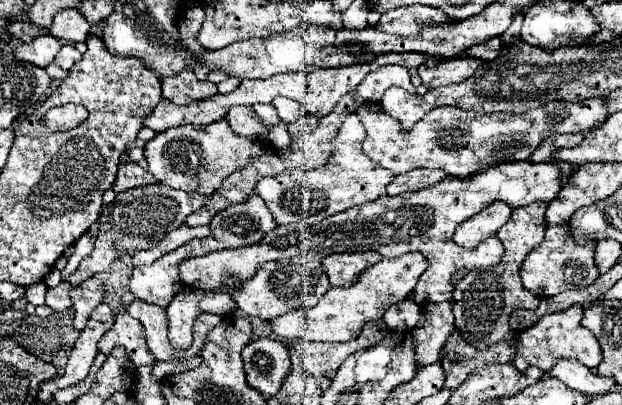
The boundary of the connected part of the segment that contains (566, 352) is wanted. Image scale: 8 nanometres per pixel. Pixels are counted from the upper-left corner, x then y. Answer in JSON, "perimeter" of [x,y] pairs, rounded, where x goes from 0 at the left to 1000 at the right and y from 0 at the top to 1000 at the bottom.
{"perimeter":[[[921,753],[912,768],[873,778],[873,788],[867,788],[860,802],[841,812],[831,837],[831,872],[825,886],[825,906],[831,916],[844,916],[847,906],[860,901],[876,921],[886,916],[886,906],[899,886],[924,886],[947,911],[957,911],[966,896],[966,857],[960,837],[950,827],[950,817],[937,812],[934,788],[937,788],[937,758]]]}

